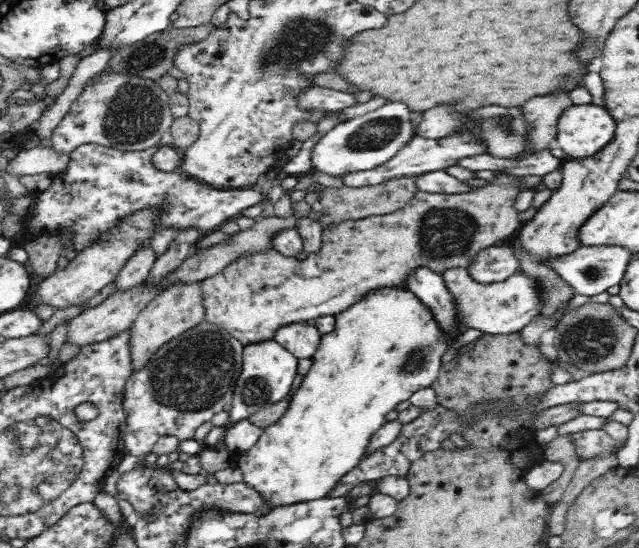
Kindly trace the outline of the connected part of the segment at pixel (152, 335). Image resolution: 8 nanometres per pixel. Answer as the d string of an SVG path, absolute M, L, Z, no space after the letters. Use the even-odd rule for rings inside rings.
M192 281L192 283L174 283L170 287L160 290L136 316L130 325L132 339L130 339L130 350L132 350L132 366L134 371L142 369L147 364L148 358L172 338L187 332L188 329L200 325L206 320L204 309L204 296L201 289L203 281Z

